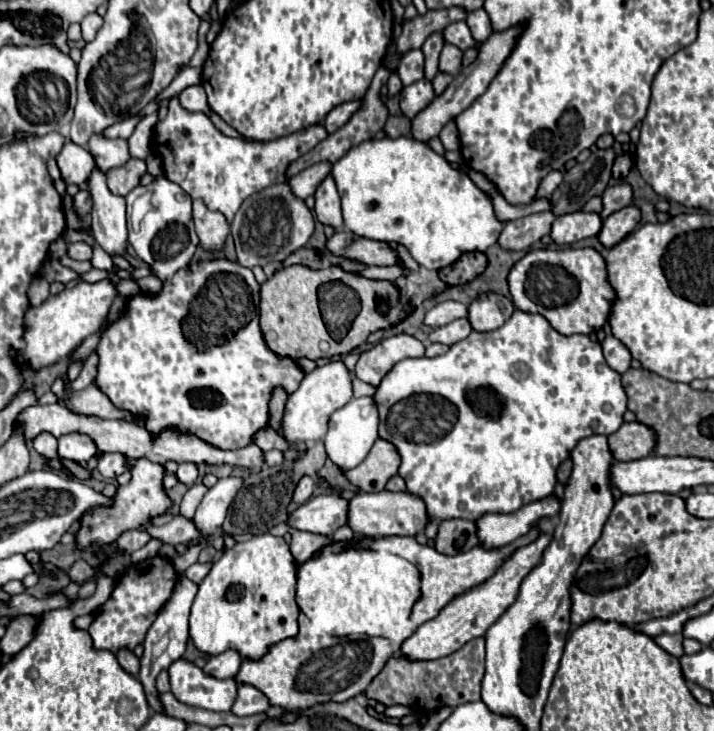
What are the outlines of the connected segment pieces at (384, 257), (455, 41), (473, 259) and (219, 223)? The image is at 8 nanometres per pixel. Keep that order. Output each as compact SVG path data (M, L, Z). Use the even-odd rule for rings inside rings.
M335 231L327 239L325 249L335 257L353 259L365 265L397 265L397 253L387 243L357 237L351 235L351 231Z
M465 21L451 23L451 25L443 31L443 35L445 35L445 41L447 41L447 43L459 47L461 51L465 51L465 49L469 49L469 47L475 47L475 43L477 43L477 41L473 39L473 35L471 35L471 31L469 31L469 27L467 27Z
M481 251L463 253L453 265L439 269L439 279L447 285L463 285L479 277L487 267L487 257Z
M193 201L193 221L199 243L205 251L215 253L225 249L225 241L229 235L229 223L223 213L209 211L203 201Z

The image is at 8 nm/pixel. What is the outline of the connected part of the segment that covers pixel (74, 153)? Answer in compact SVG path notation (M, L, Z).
M67 141L61 153L57 155L57 165L61 169L65 183L83 185L95 169L95 159L89 151L85 151L85 147Z

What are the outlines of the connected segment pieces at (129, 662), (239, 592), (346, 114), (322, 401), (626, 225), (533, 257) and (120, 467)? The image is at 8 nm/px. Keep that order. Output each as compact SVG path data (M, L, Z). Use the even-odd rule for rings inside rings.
M127 647L125 649L119 649L117 651L117 661L131 675L137 675L139 673L139 657L131 649L127 649Z
M257 535L227 549L199 583L191 605L189 639L205 655L235 649L241 659L261 659L273 643L299 633L295 603L295 559L283 537Z
M349 101L349 103L341 103L335 109L331 109L323 121L327 133L337 131L339 127L343 127L343 123L347 123L347 119L355 113L355 107L359 107L359 101Z
M333 361L323 367L317 367L315 371L311 371L309 375L303 377L299 389L295 393L291 393L285 403L285 411L283 411L283 419L281 419L283 439L287 443L297 443L297 441L309 443L309 441L323 439L327 433L329 417L337 409L347 405L351 401L351 397L353 397L351 373L347 371L347 367L341 361Z
M627 205L627 207L611 213L603 221L603 229L599 233L599 241L605 247L613 247L615 243L619 243L625 235L629 235L637 227L639 219L641 219L641 211L635 205Z
M591 247L555 251L533 249L511 267L507 283L517 309L543 315L563 335L589 335L591 331L601 329L611 311L611 303L615 301L615 291L611 291L611 285L607 283L605 261Z
M105 453L101 459L99 459L99 465L97 465L99 473L105 477L105 479L115 479L119 477L121 473L127 471L127 463L125 463L125 457L121 453Z

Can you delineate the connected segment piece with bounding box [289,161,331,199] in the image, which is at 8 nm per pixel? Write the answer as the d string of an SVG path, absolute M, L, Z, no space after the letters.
M321 161L315 163L307 169L303 169L299 175L295 175L293 179L289 179L293 193L299 199L307 199L309 195L315 193L315 189L321 185L321 181L331 173L331 163L329 161Z

